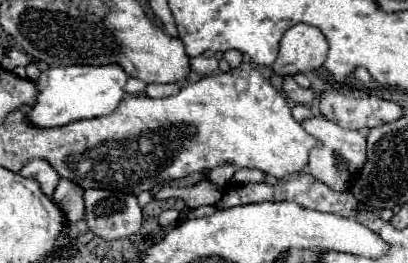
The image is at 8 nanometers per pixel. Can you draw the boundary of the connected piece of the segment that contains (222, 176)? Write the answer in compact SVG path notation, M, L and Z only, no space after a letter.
M220 165L220 167L214 167L214 169L210 169L210 173L208 173L208 181L210 183L214 183L214 185L228 185L230 183L230 179L232 179L232 175L238 171L238 167L236 165Z

